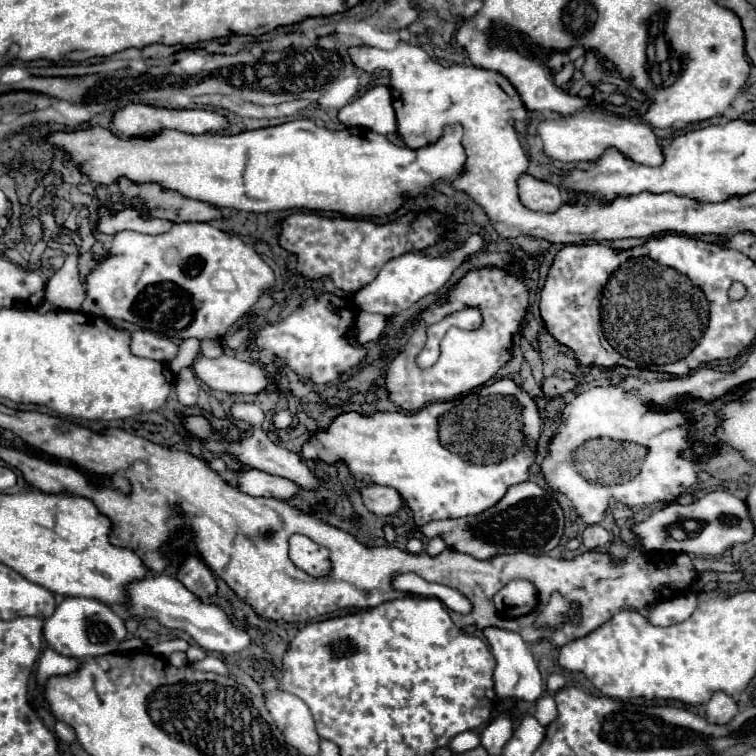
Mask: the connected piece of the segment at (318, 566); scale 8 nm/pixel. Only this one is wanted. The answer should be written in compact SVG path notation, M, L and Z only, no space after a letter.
M293 534L289 538L289 558L291 562L307 572L309 576L327 576L331 570L331 560L329 560L329 550L323 546L317 546L311 542L307 536Z

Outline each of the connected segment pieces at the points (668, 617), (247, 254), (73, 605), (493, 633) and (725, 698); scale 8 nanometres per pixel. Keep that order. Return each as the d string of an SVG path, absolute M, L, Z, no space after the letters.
M695 594L677 596L677 598L671 598L671 600L657 604L657 608L651 608L649 620L655 626L679 624L679 622L685 622L695 612L695 608L697 608L697 596Z
M181 222L173 224L169 232L159 236L129 230L119 232L113 238L109 256L87 276L87 300L83 304L83 312L91 312L107 320L125 320L167 338L219 340L257 304L265 292L271 292L273 288L275 274L253 246L235 234L213 228L207 222Z
M65 598L55 614L45 620L43 636L55 652L61 652L69 658L87 658L117 652L119 644L125 640L125 624L123 620L103 602L93 598Z
M487 626L483 630L483 634L497 660L497 668L493 674L497 698L517 698L517 700L529 700L529 702L539 700L543 694L541 674L539 674L535 658L531 654L531 650L527 648L527 644L523 642L523 638L513 630L503 630L503 628L495 628L495 626Z
M715 692L705 706L705 712L707 720L713 720L715 724L727 724L737 714L737 702L725 692Z

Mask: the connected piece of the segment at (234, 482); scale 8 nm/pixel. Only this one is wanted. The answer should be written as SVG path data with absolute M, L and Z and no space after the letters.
M235 470L235 476L229 482L233 488L251 494L251 496L271 496L279 500L287 500L297 494L299 486L287 478L273 476L261 470Z

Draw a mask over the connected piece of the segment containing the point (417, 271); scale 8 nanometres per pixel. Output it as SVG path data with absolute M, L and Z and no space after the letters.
M471 234L467 238L467 244L461 248L461 250L455 250L451 252L449 256L439 256L439 258L427 258L425 254L417 254L417 252L411 252L411 254L403 254L399 258L393 258L389 260L381 272L377 274L377 278L373 282L369 282L365 288L361 288L359 292L353 294L353 302L357 308L361 308L363 312L377 312L377 314L383 314L383 316L395 316L407 308L411 308L415 302L419 302L423 296L427 294L435 294L439 292L451 272L461 264L463 256L471 256L471 254L477 254L479 250L483 250L483 236L481 234Z

